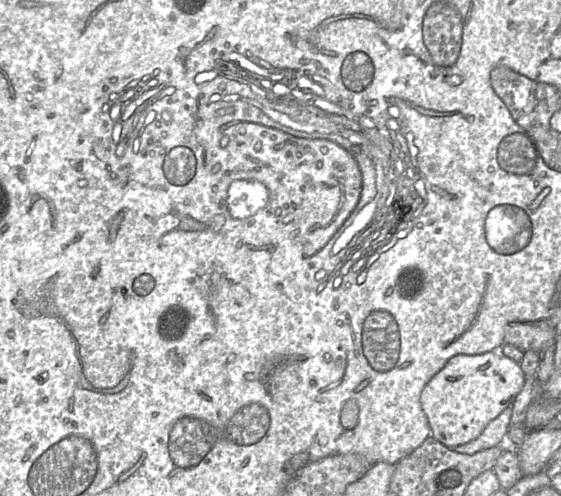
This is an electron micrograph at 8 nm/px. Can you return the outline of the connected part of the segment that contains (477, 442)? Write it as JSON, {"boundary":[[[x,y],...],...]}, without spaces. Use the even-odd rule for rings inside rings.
{"boundary":[[[512,404],[493,419],[478,438],[463,445],[447,448],[456,453],[472,455],[481,450],[503,444],[510,426],[511,414]]]}

